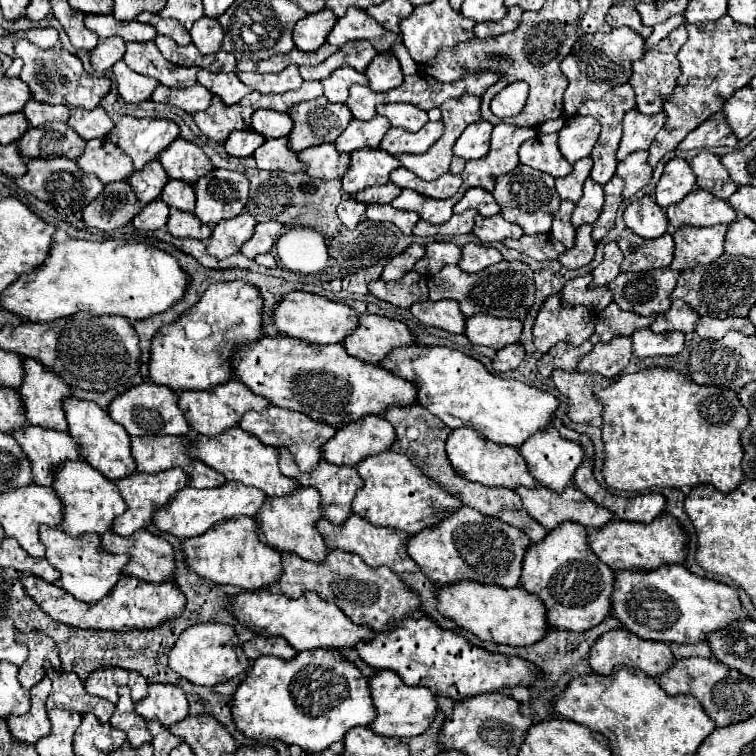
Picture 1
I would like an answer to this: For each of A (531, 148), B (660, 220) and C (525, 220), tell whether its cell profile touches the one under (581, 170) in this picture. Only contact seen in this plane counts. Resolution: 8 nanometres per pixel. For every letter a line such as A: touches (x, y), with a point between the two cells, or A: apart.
A: touches (565, 175)
B: apart
C: touches (556, 191)

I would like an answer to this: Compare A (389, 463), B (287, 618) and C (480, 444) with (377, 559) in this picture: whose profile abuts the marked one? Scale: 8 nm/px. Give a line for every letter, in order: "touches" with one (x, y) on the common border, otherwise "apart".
A: touches (380, 525)
B: apart
C: apart

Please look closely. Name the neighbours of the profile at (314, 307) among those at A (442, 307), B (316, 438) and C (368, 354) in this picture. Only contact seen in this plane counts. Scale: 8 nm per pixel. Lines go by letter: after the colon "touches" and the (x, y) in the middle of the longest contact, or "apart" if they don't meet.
A: apart
B: apart
C: touches (353, 330)

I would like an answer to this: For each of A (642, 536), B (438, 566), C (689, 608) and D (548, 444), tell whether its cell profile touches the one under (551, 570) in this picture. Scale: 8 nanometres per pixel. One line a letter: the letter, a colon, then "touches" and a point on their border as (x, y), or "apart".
A: touches (597, 555)
B: touches (522, 563)
C: touches (612, 593)
D: apart

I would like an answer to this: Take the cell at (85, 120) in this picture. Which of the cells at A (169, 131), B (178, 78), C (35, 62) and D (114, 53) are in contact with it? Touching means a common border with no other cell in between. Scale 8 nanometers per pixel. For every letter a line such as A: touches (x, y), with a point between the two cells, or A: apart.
A: touches (113, 124)
B: apart
C: touches (84, 107)
D: apart

